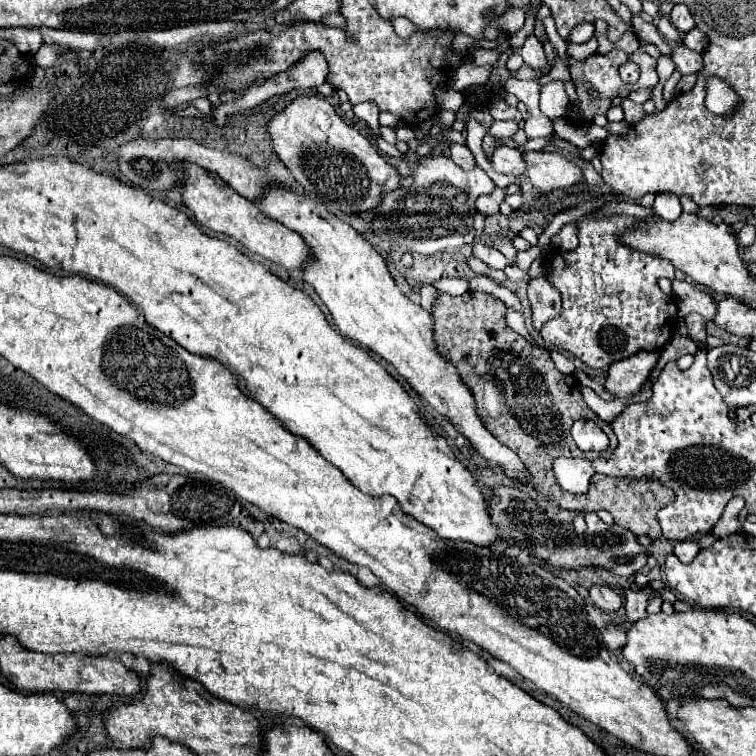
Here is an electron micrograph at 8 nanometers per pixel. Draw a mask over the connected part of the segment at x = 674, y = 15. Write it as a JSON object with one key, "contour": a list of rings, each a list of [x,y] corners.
{"contour":[[[674,4],[672,12],[670,12],[670,20],[676,26],[676,30],[680,30],[684,34],[694,28],[694,18],[690,16],[690,12],[688,12],[688,8],[684,4]]]}

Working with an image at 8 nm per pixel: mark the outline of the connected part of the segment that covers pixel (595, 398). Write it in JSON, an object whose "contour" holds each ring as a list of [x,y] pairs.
{"contour":[[[582,388],[582,396],[584,396],[584,402],[588,402],[588,406],[604,420],[604,422],[614,422],[614,418],[618,418],[618,414],[630,404],[634,402],[632,398],[624,398],[624,400],[610,400],[610,402],[604,402],[594,390],[590,388]]]}

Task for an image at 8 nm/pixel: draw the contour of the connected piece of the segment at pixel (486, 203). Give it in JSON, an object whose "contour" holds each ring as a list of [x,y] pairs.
{"contour":[[[496,188],[494,194],[482,194],[478,200],[476,200],[476,208],[484,214],[484,216],[492,216],[498,212],[500,204],[504,202],[506,198],[506,188]]]}

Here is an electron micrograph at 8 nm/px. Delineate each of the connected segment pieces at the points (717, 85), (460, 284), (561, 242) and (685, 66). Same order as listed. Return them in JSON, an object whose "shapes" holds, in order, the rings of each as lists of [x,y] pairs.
{"shapes":[[[[708,76],[706,78],[706,108],[718,116],[724,114],[732,114],[736,110],[738,102],[738,94],[732,90],[732,86],[728,82],[724,82],[722,78],[716,76]]],[[[440,278],[438,282],[434,282],[434,288],[438,292],[460,296],[460,294],[468,292],[468,280],[464,280],[464,278]]],[[[576,222],[566,224],[566,226],[552,238],[552,244],[554,244],[558,250],[574,250],[574,246],[578,244],[578,224],[576,224]]],[[[684,44],[676,46],[672,50],[672,54],[674,54],[672,60],[676,64],[676,70],[680,70],[680,74],[694,74],[694,76],[698,76],[702,72],[702,68],[704,68],[702,54],[686,48]]]]}

